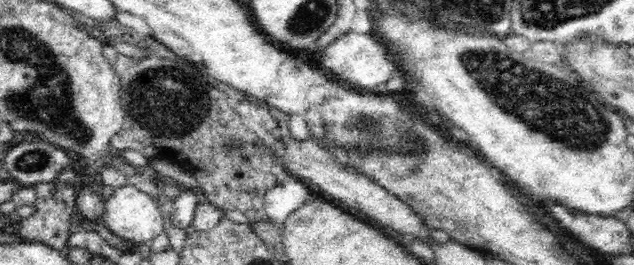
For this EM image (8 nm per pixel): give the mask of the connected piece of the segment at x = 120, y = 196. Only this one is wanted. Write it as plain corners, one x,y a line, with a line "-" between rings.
125,184
115,189
112,195
105,200
103,211
103,225
112,234
134,245
151,242
163,231
164,217
162,217
159,204
148,193
140,191
137,187

